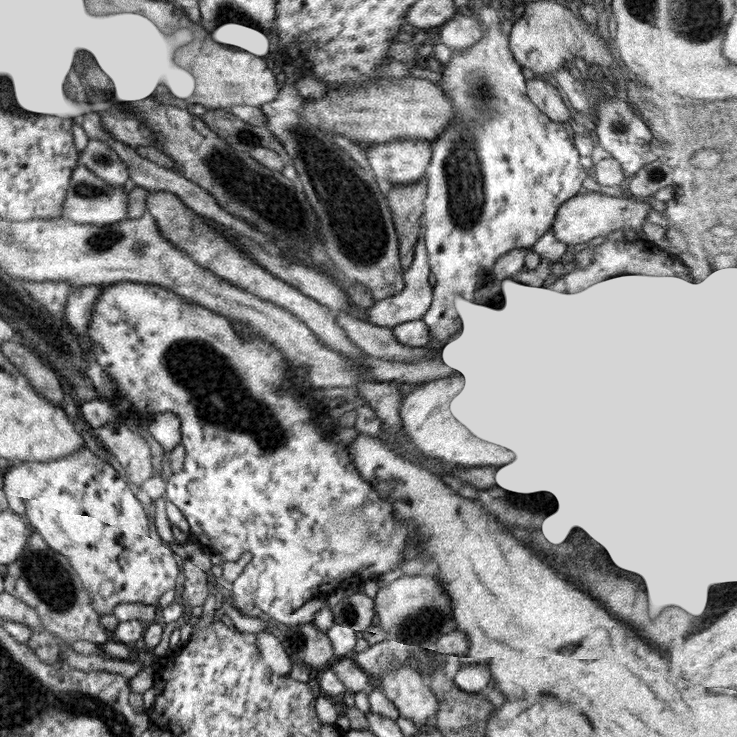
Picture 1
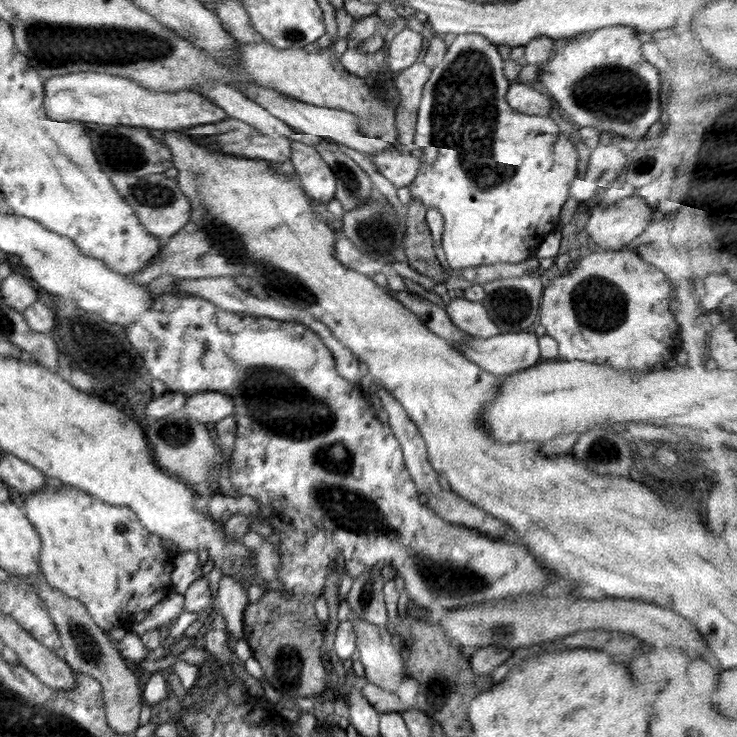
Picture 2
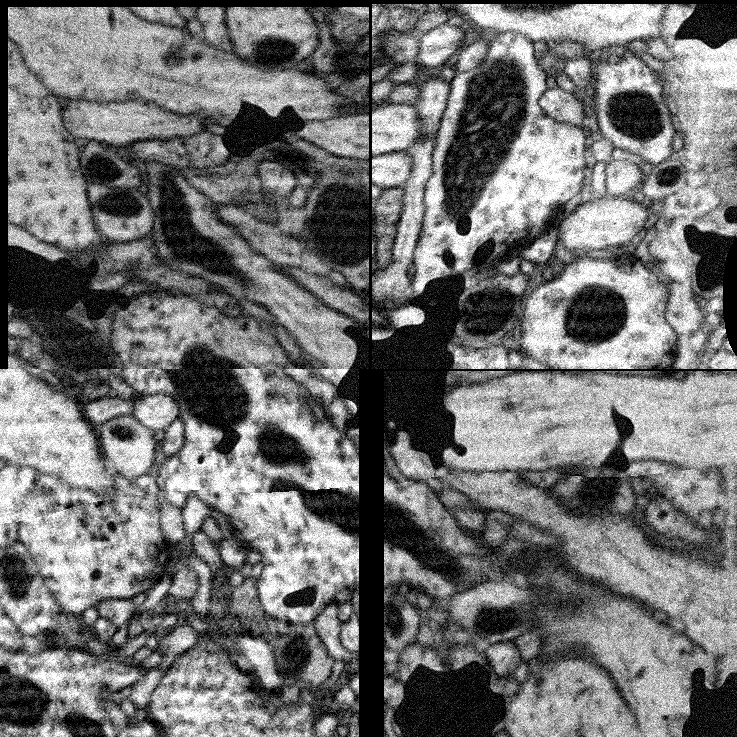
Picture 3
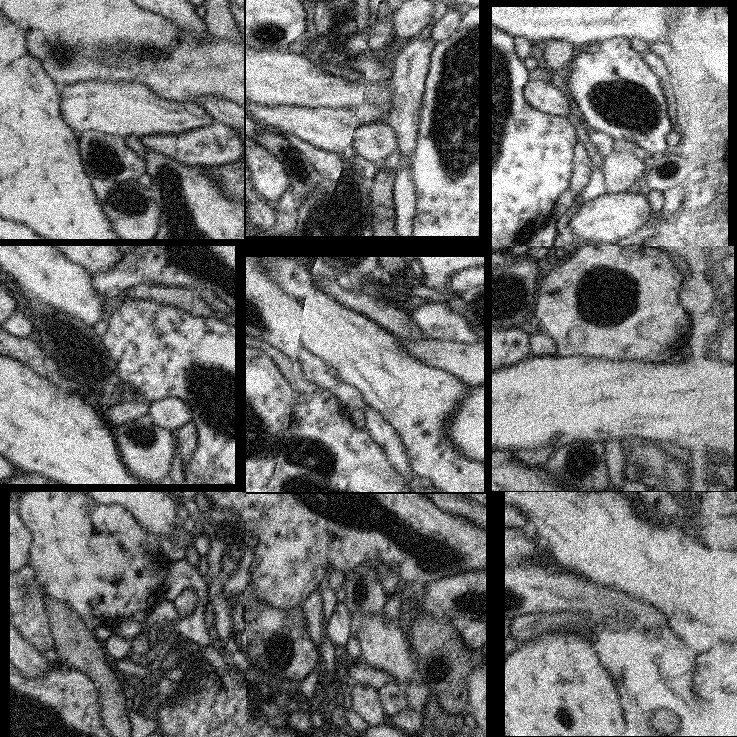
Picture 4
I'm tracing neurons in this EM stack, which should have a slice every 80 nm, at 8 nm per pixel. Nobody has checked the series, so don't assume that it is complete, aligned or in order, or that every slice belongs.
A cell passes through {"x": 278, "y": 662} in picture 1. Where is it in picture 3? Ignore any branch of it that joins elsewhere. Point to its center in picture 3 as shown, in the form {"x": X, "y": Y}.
{"x": 261, "y": 655}

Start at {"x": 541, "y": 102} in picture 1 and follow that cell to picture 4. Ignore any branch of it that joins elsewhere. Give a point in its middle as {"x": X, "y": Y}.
{"x": 543, "y": 97}

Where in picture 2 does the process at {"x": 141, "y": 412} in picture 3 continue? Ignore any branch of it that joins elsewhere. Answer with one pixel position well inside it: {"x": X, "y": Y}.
{"x": 209, "y": 407}

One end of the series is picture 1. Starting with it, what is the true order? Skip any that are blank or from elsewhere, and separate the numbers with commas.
1, 3, 4, 2

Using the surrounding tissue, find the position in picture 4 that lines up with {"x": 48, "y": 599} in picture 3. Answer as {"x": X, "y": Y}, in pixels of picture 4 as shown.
{"x": 57, "y": 618}

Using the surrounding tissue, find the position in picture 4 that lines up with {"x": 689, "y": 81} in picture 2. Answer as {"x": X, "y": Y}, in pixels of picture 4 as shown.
{"x": 700, "y": 95}

